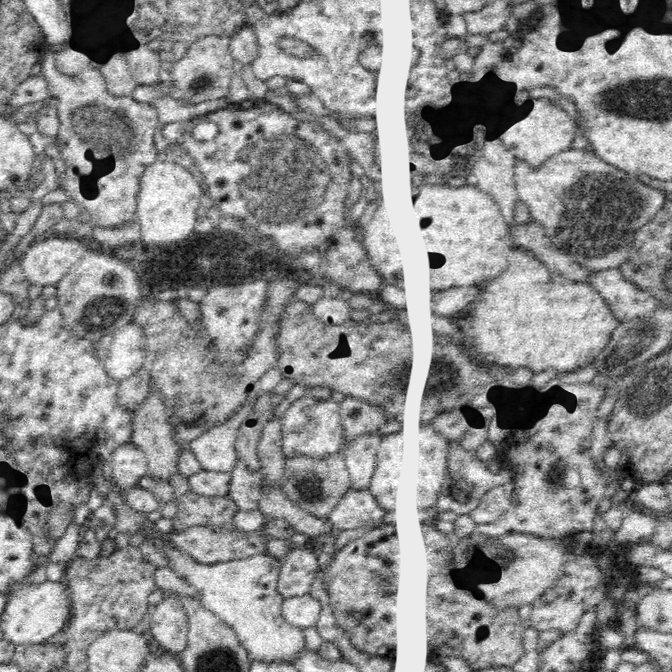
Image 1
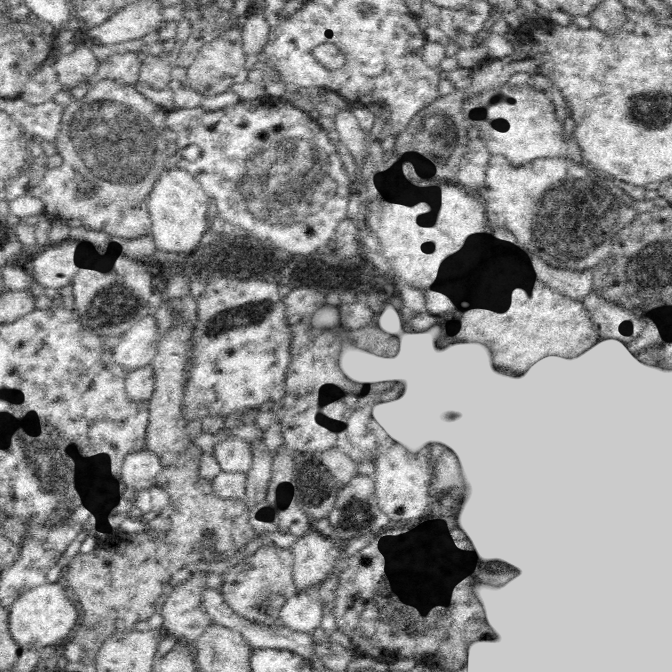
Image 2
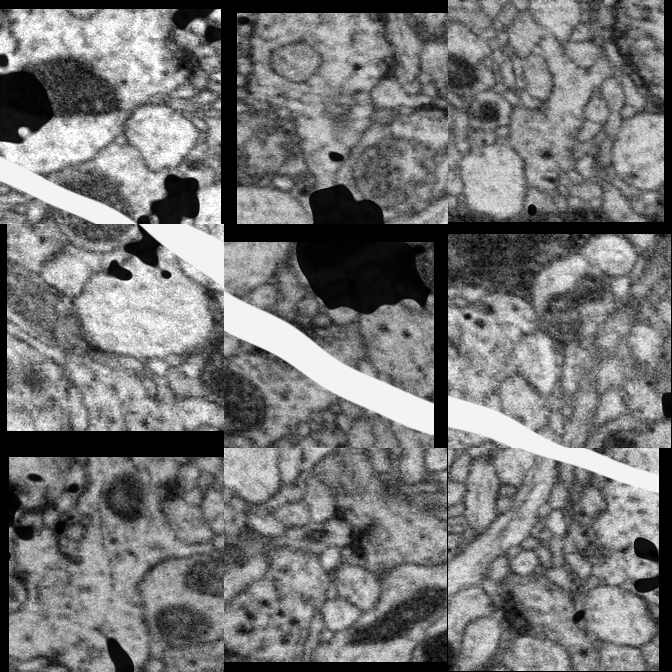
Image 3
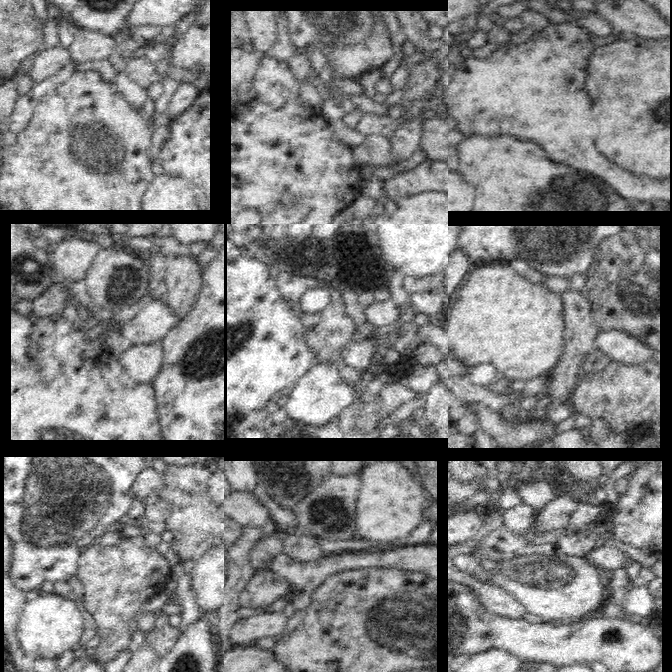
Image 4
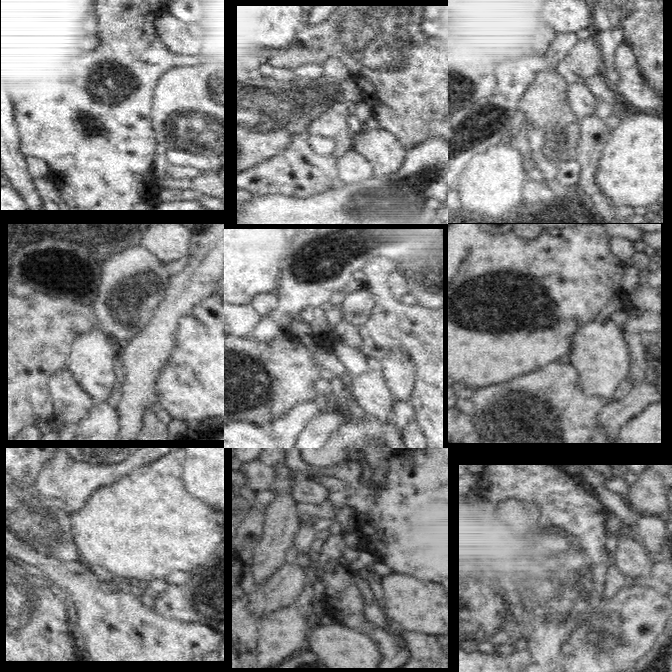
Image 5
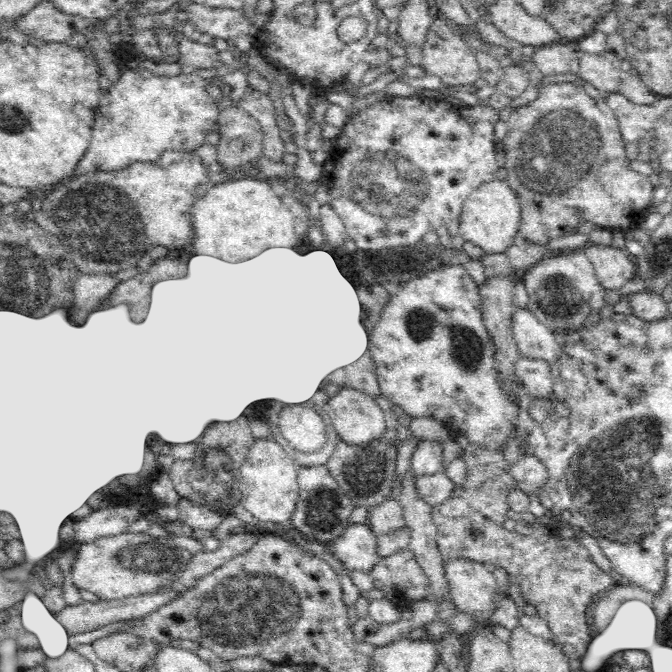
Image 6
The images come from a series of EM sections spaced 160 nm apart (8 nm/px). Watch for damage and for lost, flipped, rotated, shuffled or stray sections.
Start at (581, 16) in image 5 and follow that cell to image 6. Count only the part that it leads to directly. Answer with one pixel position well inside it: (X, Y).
(511, 19)

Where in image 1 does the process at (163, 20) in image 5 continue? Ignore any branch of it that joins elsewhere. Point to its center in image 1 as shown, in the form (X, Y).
(494, 503)

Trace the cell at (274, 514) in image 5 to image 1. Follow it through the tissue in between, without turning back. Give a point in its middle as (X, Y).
(151, 429)

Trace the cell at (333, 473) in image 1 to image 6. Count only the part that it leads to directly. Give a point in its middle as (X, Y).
(366, 473)

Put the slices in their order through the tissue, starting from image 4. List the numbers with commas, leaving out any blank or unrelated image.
4, 6, 2, 1, 3, 5

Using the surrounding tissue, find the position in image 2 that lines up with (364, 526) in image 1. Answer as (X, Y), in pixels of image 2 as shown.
(375, 526)

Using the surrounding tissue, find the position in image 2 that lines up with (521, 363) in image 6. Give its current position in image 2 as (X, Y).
(150, 363)

